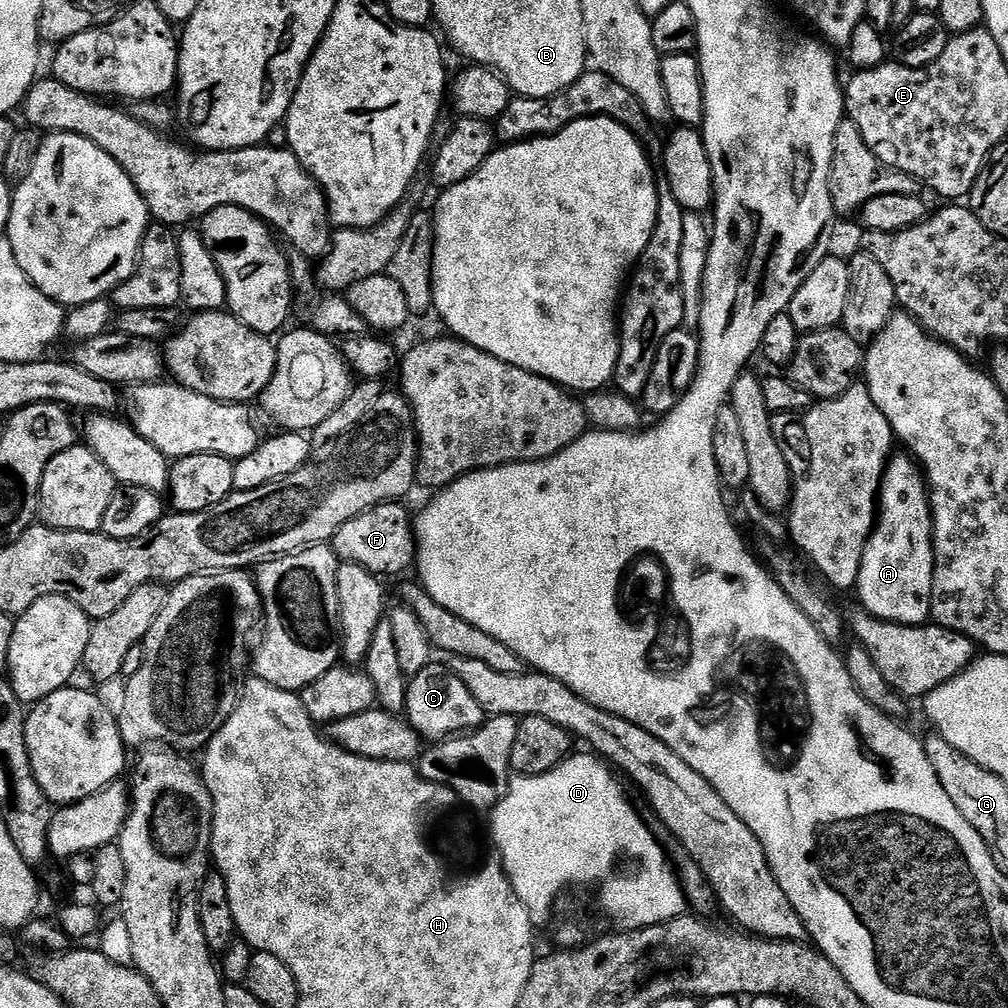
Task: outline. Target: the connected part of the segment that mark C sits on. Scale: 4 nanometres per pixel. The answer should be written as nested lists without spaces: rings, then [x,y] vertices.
[[[439,662],[427,664],[418,675],[408,680],[408,697],[406,698],[406,719],[412,728],[428,742],[447,740],[449,736],[458,736],[472,729],[480,727],[486,719],[482,706],[478,706],[478,700],[470,690],[466,690],[462,680],[452,673],[451,667],[444,668]]]

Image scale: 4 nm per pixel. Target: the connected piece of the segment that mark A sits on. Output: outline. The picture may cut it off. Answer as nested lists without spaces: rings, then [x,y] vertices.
[[[893,455],[880,483],[880,498],[876,524],[862,554],[862,566],[858,570],[855,595],[860,595],[859,607],[874,618],[899,624],[926,624],[932,615],[934,594],[934,570],[936,555],[932,549],[932,507],[928,501],[926,477],[911,455]]]

